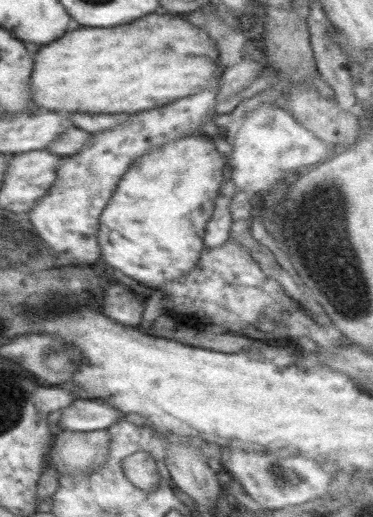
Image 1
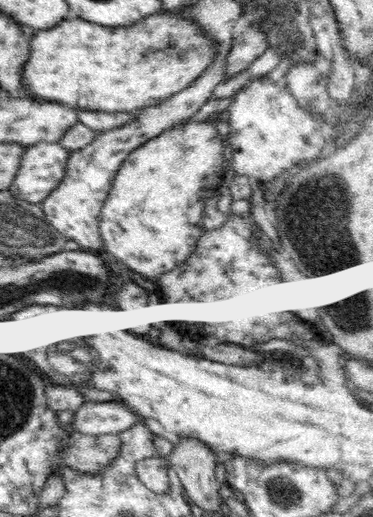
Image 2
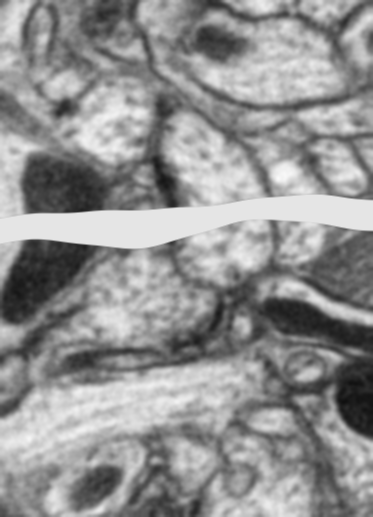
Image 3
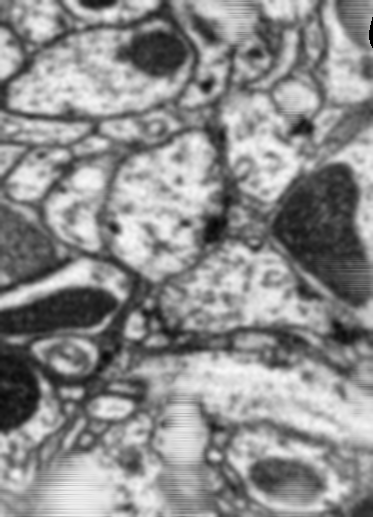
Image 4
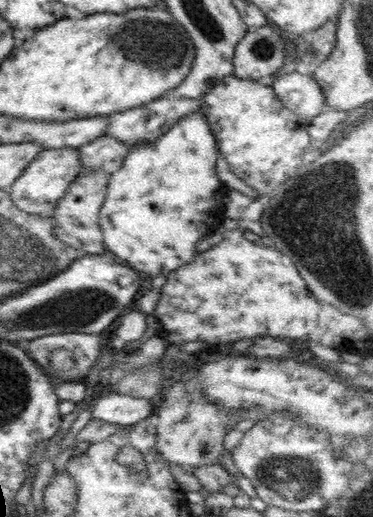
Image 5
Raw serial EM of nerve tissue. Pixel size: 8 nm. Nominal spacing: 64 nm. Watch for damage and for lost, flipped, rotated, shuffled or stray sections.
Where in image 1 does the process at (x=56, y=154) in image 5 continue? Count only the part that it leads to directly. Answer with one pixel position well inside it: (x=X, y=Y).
(x=28, y=175)

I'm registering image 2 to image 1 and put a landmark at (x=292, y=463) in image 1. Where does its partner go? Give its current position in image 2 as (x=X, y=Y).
(x=293, y=478)

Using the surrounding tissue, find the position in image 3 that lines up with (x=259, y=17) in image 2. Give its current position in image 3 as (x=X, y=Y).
(x=113, y=21)

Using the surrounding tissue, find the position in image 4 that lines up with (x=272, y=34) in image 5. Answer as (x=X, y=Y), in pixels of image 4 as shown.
(x=266, y=33)

